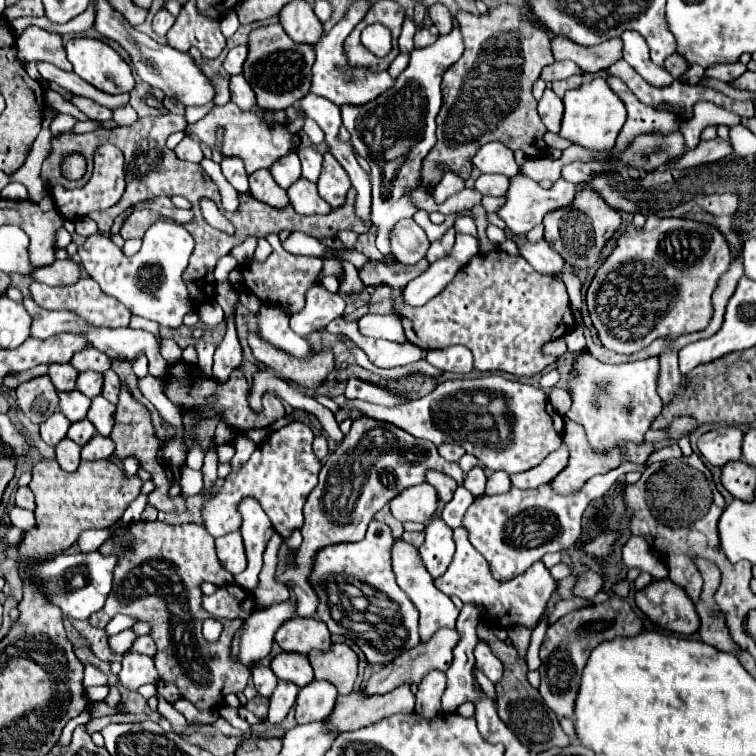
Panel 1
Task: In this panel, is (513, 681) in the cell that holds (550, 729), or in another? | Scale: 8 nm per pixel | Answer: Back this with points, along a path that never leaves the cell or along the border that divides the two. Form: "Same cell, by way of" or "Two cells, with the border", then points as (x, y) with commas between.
Same cell, by way of (531, 704)

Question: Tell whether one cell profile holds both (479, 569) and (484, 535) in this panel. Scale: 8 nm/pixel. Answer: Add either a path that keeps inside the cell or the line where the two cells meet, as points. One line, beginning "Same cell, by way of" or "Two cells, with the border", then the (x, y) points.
Two cells, with the border (461, 526), (467, 530), (467, 537), (471, 545), (485, 557), (491, 573), (497, 581), (513, 579), (513, 577), (524, 573), (533, 563), (541, 560)

